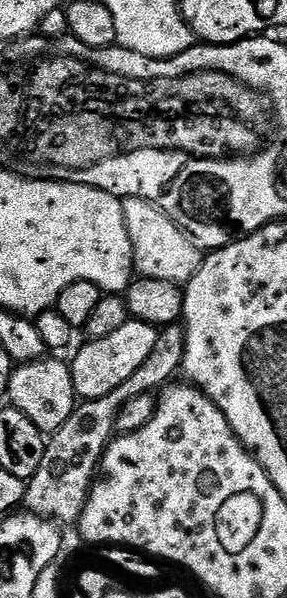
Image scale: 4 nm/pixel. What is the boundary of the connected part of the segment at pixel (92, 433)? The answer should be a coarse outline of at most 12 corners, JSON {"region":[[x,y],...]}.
{"region":[[186,330],[156,346],[104,398],[82,400],[49,433],[25,511],[77,525],[120,406],[182,372]]}

